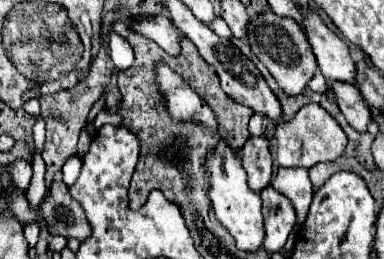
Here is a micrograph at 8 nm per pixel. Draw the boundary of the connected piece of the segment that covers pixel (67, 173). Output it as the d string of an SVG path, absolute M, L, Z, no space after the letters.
M78 156L66 160L66 164L64 164L64 168L62 168L62 182L64 182L66 186L72 186L72 184L76 182L76 178L78 178L78 174L80 174L80 166L82 166L82 160L80 160Z

